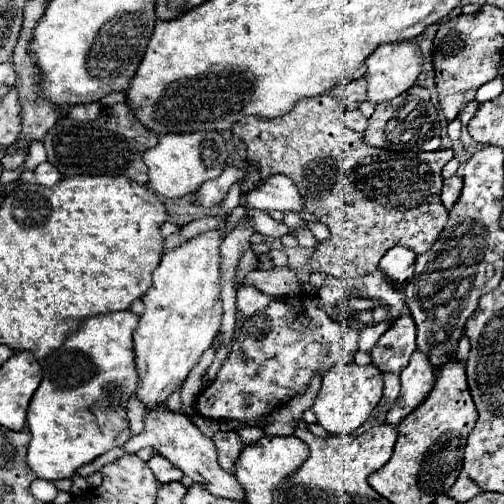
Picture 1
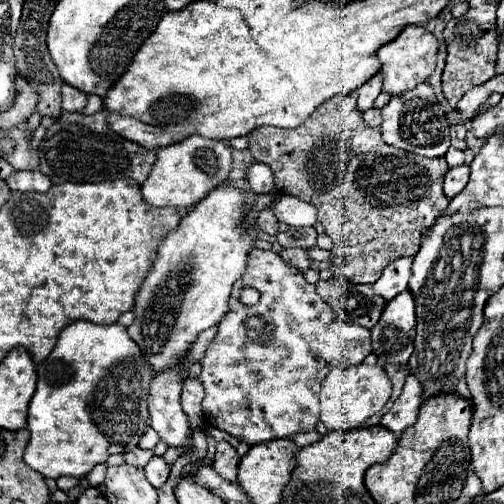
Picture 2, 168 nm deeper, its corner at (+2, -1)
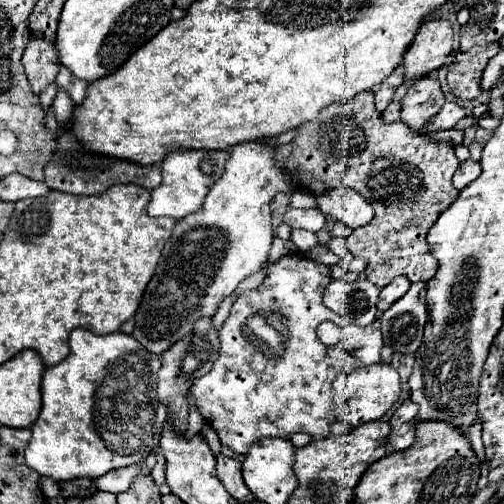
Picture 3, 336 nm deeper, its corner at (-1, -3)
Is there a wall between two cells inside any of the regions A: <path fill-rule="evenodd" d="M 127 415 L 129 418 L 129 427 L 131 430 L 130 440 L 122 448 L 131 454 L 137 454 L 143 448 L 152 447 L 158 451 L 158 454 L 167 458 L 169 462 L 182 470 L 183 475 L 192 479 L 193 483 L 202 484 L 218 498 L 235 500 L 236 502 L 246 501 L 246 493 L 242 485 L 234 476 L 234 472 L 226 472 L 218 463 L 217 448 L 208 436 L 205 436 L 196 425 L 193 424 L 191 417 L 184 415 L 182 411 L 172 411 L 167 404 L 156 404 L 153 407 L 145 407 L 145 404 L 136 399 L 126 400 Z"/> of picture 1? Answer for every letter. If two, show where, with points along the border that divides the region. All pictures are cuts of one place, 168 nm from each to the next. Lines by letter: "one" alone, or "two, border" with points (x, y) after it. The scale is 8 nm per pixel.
A: two, border (148, 408), (144, 414), (143, 429), (133, 435)

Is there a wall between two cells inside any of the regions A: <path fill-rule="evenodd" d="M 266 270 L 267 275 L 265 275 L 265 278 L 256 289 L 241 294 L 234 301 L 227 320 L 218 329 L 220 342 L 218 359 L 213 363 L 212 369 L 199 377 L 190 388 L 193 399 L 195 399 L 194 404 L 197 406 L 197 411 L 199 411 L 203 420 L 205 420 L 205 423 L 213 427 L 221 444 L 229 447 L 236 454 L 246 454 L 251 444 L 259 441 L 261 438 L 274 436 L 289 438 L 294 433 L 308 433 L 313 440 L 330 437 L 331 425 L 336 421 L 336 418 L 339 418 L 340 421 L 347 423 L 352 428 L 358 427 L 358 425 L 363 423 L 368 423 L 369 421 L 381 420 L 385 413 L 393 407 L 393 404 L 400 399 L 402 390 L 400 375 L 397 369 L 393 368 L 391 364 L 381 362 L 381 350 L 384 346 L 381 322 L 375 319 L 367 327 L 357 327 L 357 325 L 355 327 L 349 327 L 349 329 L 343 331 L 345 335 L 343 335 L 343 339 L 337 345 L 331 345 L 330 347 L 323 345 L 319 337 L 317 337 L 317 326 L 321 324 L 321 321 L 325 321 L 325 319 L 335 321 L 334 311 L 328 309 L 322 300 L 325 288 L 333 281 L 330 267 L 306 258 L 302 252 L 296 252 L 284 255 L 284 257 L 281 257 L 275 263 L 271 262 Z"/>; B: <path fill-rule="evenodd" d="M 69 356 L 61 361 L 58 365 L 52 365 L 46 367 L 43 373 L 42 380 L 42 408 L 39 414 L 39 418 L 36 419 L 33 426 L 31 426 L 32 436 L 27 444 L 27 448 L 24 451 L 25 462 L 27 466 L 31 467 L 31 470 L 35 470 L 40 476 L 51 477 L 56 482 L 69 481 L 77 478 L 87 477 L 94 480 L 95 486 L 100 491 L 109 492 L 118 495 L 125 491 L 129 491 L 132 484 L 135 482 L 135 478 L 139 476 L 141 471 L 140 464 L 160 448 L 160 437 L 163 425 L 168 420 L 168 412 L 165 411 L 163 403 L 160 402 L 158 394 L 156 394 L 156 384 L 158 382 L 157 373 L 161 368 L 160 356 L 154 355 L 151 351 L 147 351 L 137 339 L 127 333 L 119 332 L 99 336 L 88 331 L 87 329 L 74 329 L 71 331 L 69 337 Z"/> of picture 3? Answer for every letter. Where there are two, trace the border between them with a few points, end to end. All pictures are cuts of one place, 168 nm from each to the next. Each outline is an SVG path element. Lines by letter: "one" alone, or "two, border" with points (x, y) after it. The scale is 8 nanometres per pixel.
A: two, border (380, 362), (368, 364), (347, 374), (340, 374), (334, 380), (332, 402), (336, 417)
B: two, border (139, 464), (134, 463), (111, 469), (93, 479)

